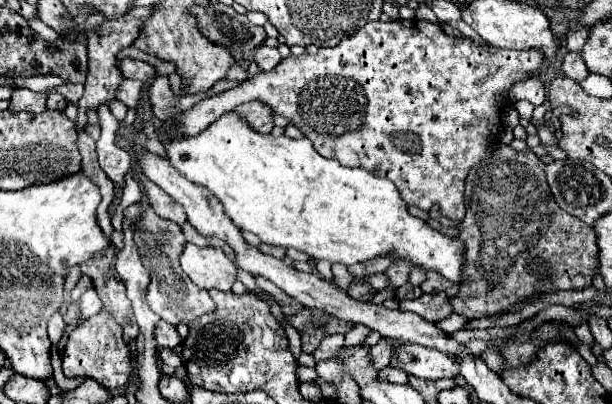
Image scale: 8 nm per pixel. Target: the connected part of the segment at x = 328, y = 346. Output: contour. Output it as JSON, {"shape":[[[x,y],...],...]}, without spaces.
{"shape":[[[331,334],[331,336],[323,338],[319,348],[313,352],[313,358],[317,362],[325,360],[325,358],[333,358],[335,350],[339,350],[339,346],[343,346],[343,334]]]}

